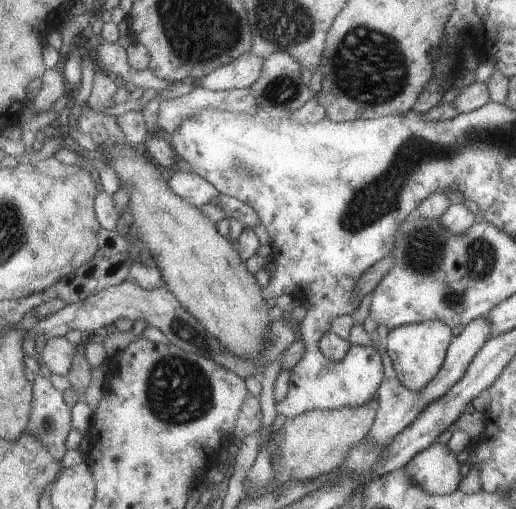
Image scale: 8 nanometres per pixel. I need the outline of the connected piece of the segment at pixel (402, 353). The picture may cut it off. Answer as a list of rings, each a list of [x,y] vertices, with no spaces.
[[[426,320],[391,329],[384,351],[390,356],[400,383],[410,391],[419,393],[429,381],[433,381],[446,359],[452,335],[452,328],[440,320]]]

